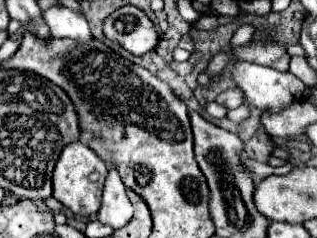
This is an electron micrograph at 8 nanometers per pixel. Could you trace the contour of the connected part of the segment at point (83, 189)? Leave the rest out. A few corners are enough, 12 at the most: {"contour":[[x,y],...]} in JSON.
{"contour":[[80,141],[64,147],[54,197],[76,215],[100,209],[106,163]]}

